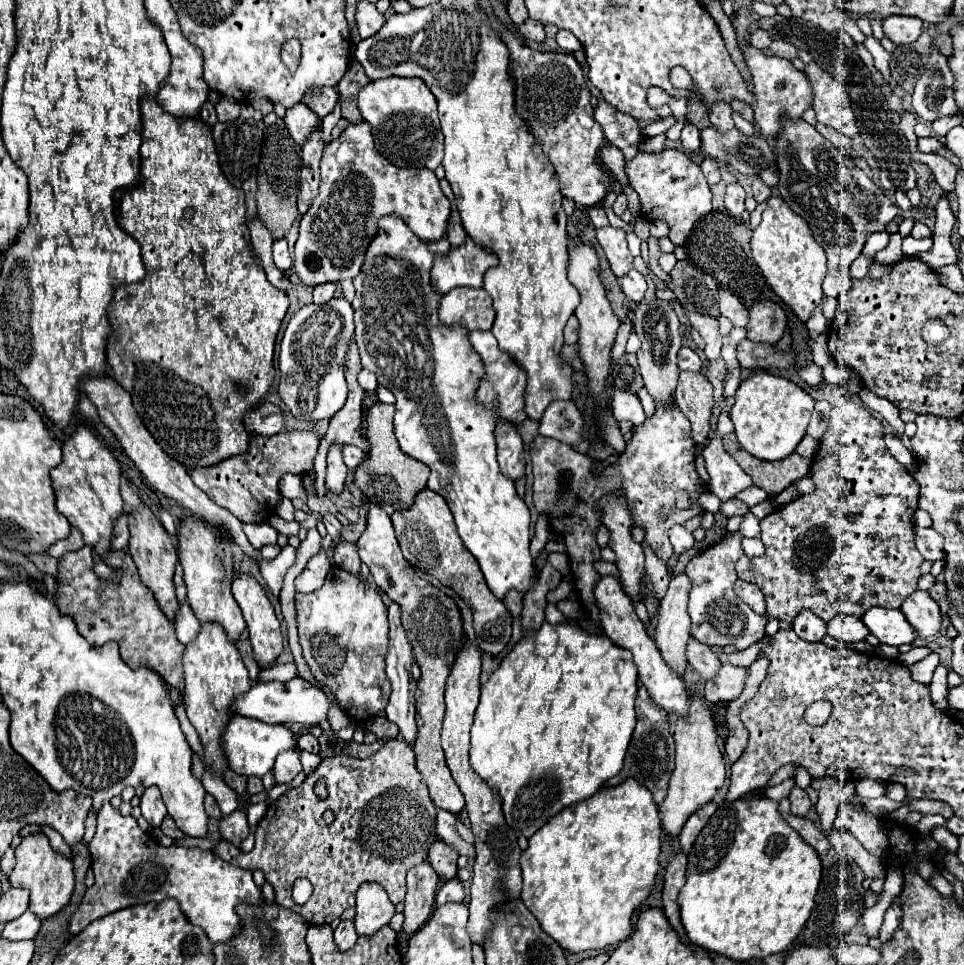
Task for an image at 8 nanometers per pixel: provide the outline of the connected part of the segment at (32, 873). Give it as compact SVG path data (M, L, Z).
M34 834L22 838L22 844L16 848L16 866L10 874L10 882L16 888L28 888L30 892L30 912L34 912L40 920L50 918L64 910L74 892L74 872L72 860L64 858L48 844L44 834Z

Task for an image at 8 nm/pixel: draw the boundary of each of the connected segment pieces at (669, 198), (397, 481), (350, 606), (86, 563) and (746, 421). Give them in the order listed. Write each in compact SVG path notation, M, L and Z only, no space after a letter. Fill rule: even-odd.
M662 150L658 154L638 152L638 156L626 162L626 174L630 186L638 192L642 202L642 216L646 220L666 220L670 226L668 238L680 246L684 244L694 222L712 210L712 192L698 164L694 164L682 150Z
M374 404L370 410L368 410L368 416L366 416L366 438L370 442L370 450L368 450L368 458L356 468L354 472L354 484L348 483L353 489L360 492L362 500L358 500L356 504L352 504L350 500L350 494L348 490L344 490L340 496L334 496L330 494L330 498L334 500L334 504L338 506L338 510L354 524L358 522L358 516L360 516L360 506L368 500L370 504L378 504L388 516L392 516L394 512L398 510L406 510L414 504L414 498L420 490L426 488L426 482L428 482L428 474L430 474L430 468L426 464L422 464L420 460L414 460L410 456L406 456L400 448L398 448L398 440L394 436L394 406L390 404Z
M332 566L330 586L322 586L310 594L296 594L296 618L300 646L312 676L322 686L330 688L342 706L348 706L348 714L354 720L368 720L382 712L390 698L390 680L384 672L388 648L388 612L384 612L384 602L380 594L372 586L368 586L358 574L350 574L338 566Z
M88 546L80 548L78 552L70 552L62 556L60 574L56 578L60 582L60 590L56 598L60 612L72 616L78 628L90 628L84 634L86 640L90 640L90 644L104 644L108 640L116 640L120 644L120 654L126 660L126 664L130 664L130 668L140 668L140 666L152 668L167 683L178 690L184 690L182 656L186 646L178 642L174 626L158 608L152 592L140 582L132 556L126 550L116 550L104 556L104 560L110 566L124 570L122 578L116 584L96 578L96 572L92 568L94 558Z
M758 370L754 372L754 376L742 380L736 392L736 402L730 410L730 418L734 422L736 438L746 452L760 460L774 462L794 452L794 448L806 434L812 408L814 398L798 384Z

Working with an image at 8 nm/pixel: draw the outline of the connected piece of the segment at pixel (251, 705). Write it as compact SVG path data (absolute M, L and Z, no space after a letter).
M292 678L288 682L258 682L252 686L252 690L244 696L238 696L232 712L248 718L262 720L266 724L302 724L302 726L316 726L324 720L328 720L328 712L332 708L332 700L314 684Z

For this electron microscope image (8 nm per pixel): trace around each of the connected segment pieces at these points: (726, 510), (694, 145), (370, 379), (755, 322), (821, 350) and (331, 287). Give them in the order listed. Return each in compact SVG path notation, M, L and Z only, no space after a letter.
M732 498L732 500L728 500L728 502L722 504L720 512L726 514L728 518L730 518L730 516L746 516L746 514L750 512L750 508L748 508L746 502L742 502L742 500L738 500L738 498Z
M686 124L680 136L680 146L686 152L698 152L700 150L700 130L694 124Z
M362 370L358 374L358 382L360 382L360 386L364 390L376 390L378 388L378 380L376 380L376 376L370 370Z
M762 300L750 308L750 322L746 326L752 342L776 344L786 328L786 312L774 300Z
M818 336L816 340L812 340L810 344L812 348L812 356L814 356L814 364L818 364L820 368L824 368L830 362L830 352L828 352L828 344L822 336Z
M318 284L314 288L314 302L316 304L328 302L330 298L334 298L334 292L336 292L336 284Z

